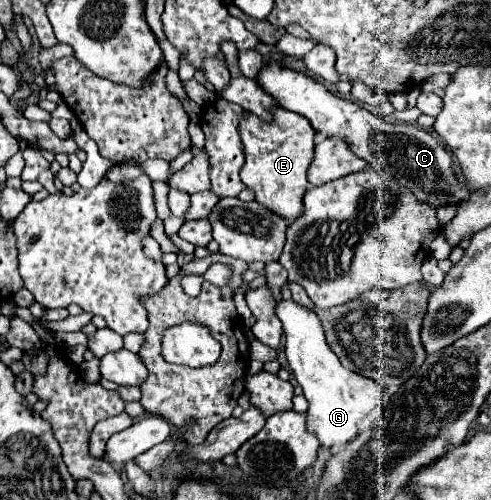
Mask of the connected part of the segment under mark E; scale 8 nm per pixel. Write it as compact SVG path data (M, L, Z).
M278 107L274 111L274 121L266 123L254 115L248 115L240 123L240 137L244 143L246 163L240 171L240 177L248 189L254 191L256 201L280 215L288 223L304 215L302 197L308 191L308 167L314 159L314 127L310 121L298 113Z

